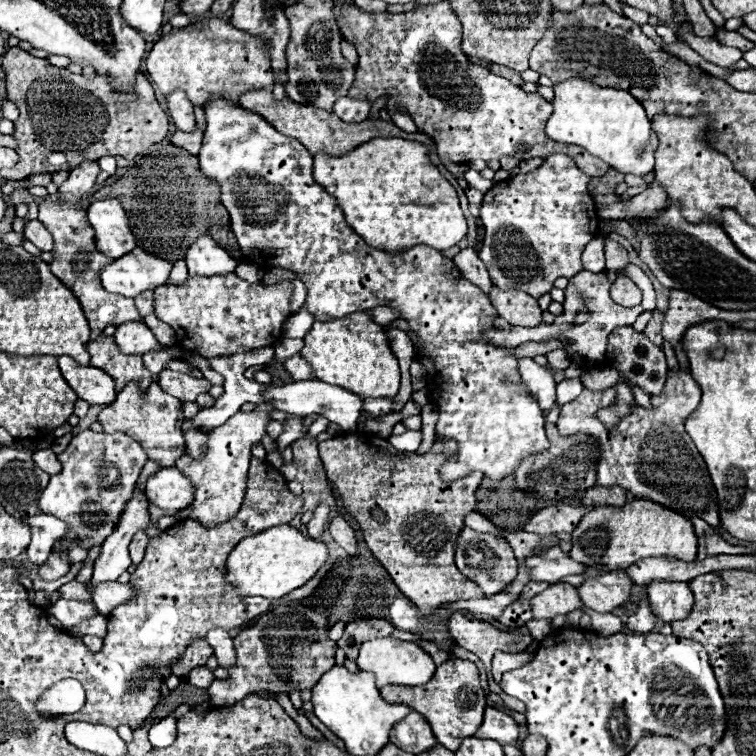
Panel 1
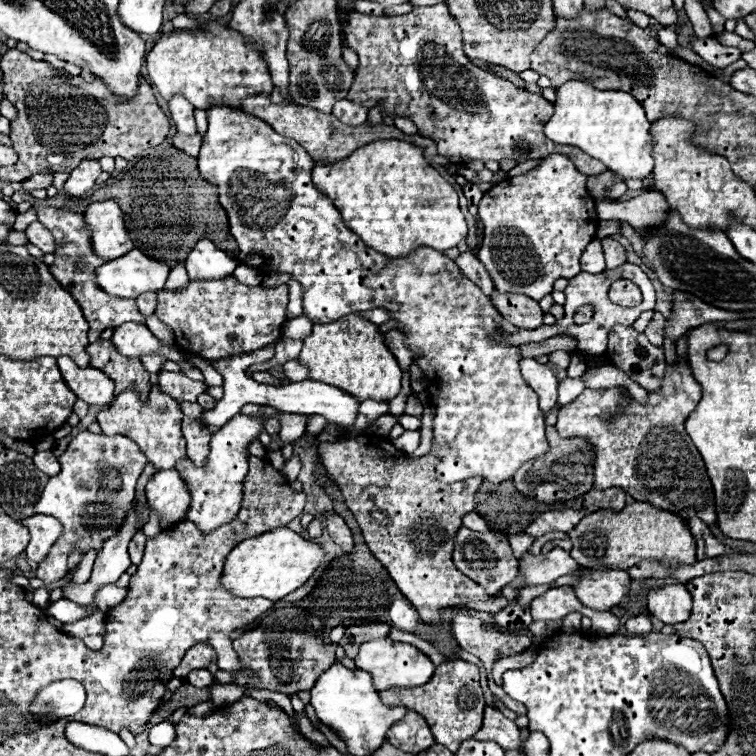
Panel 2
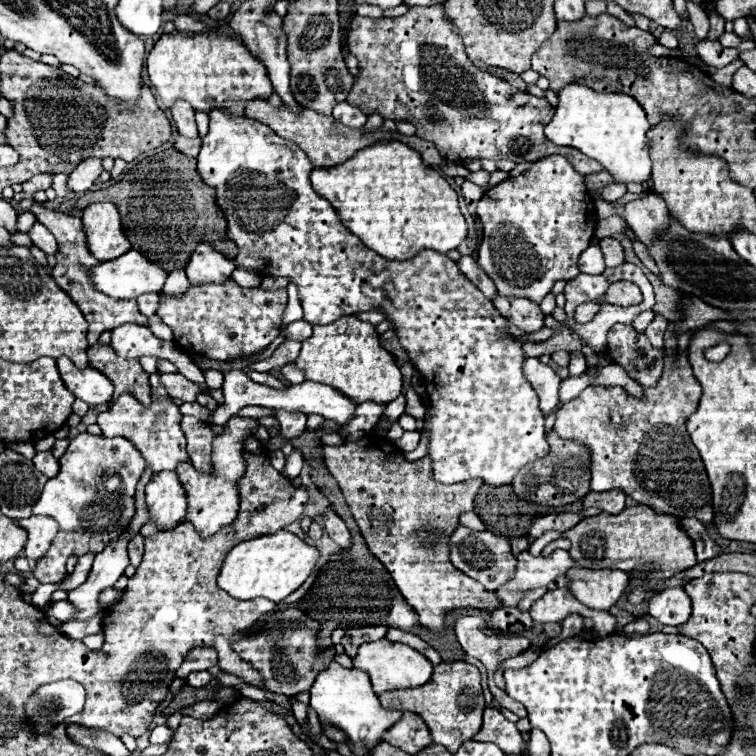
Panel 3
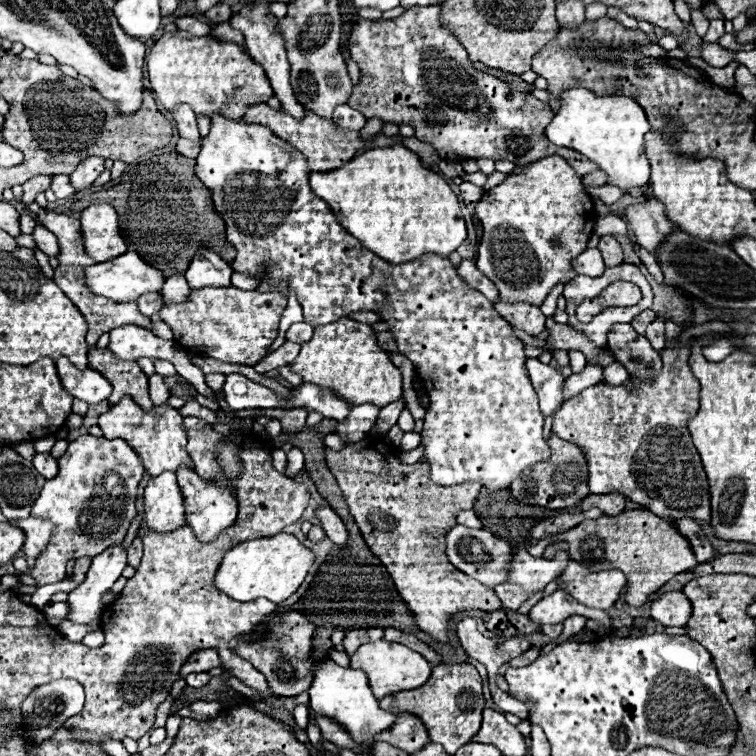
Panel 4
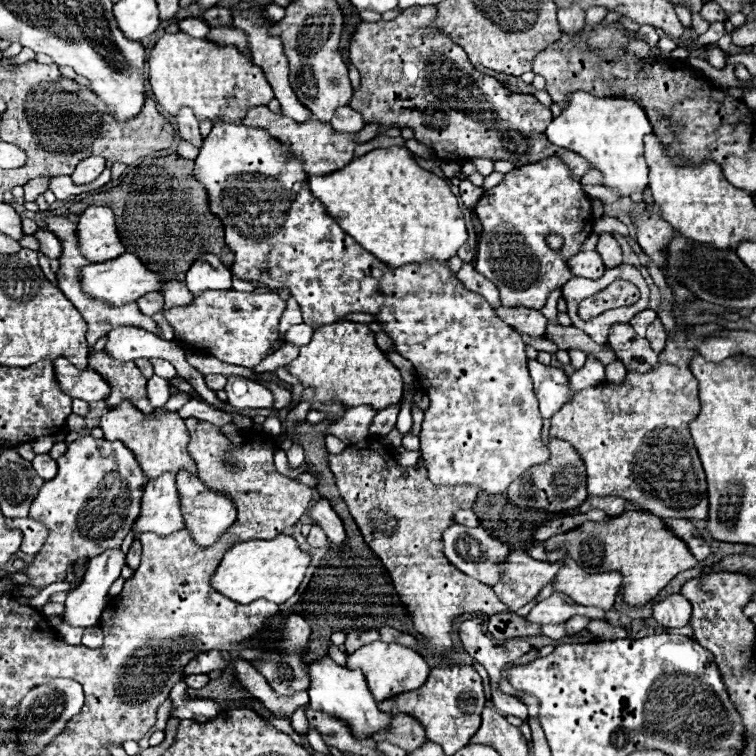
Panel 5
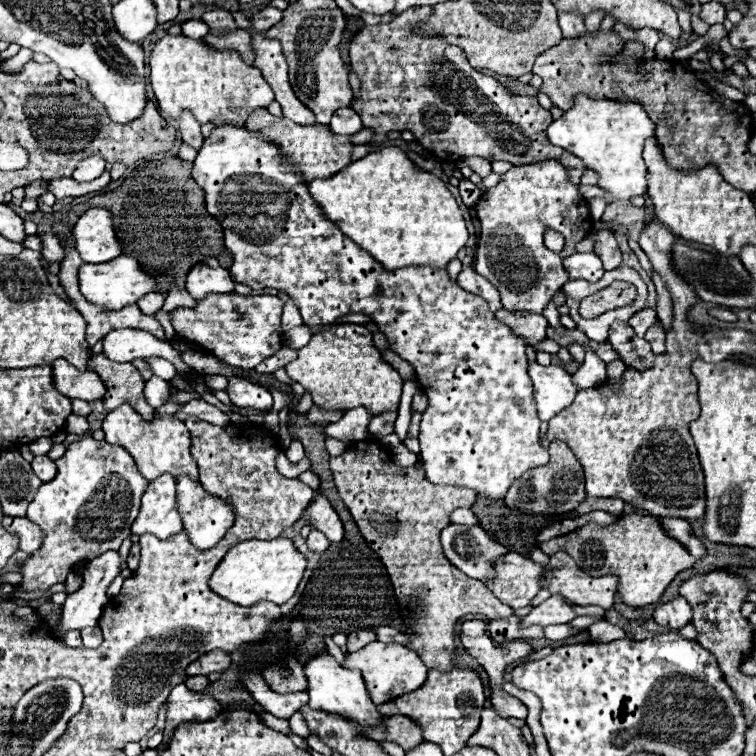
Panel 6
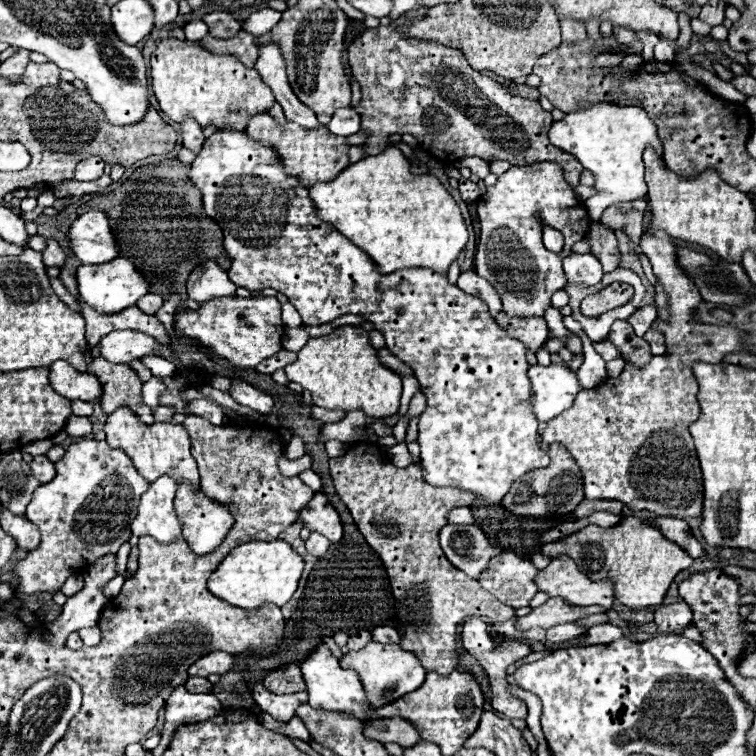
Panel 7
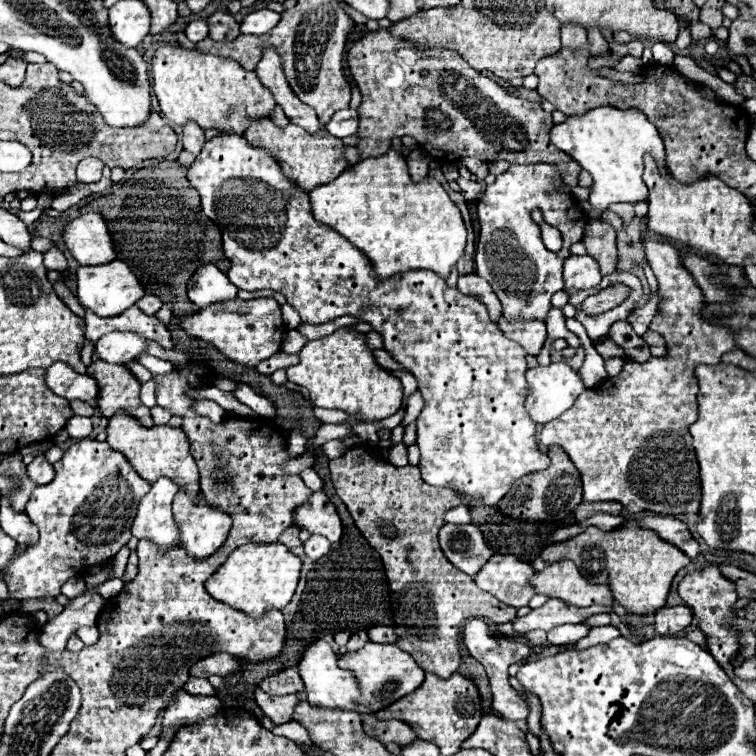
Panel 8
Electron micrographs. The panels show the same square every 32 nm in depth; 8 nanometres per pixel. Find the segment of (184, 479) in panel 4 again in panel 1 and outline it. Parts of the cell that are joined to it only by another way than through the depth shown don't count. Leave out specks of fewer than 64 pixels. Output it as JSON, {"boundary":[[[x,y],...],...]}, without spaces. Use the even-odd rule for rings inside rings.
{"boundary":[[[264,400],[258,404],[252,412],[238,412],[234,414],[222,428],[214,428],[208,432],[208,442],[206,450],[200,460],[182,456],[174,466],[180,468],[196,486],[194,492],[194,512],[188,516],[204,526],[214,526],[220,522],[230,520],[242,500],[244,500],[244,490],[246,490],[246,472],[252,460],[252,446],[262,444],[262,438],[266,436],[266,426],[272,420],[272,412],[276,408]]]}

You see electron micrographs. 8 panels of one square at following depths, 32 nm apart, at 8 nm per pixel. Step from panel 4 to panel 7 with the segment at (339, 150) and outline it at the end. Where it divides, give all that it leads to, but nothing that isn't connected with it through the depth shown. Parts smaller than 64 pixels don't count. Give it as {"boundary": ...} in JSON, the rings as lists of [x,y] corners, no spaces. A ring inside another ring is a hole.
{"boundary":[[[258,112],[250,118],[246,132],[254,140],[260,140],[262,144],[278,148],[276,152],[284,160],[286,174],[300,178],[300,182],[306,188],[310,188],[314,182],[328,182],[328,180],[336,178],[338,172],[342,172],[342,168],[346,168],[350,164],[350,160],[348,160],[350,144],[342,136],[332,136],[326,126],[318,126],[314,130],[308,130],[308,128],[302,128],[294,122],[278,124],[268,112]]]}

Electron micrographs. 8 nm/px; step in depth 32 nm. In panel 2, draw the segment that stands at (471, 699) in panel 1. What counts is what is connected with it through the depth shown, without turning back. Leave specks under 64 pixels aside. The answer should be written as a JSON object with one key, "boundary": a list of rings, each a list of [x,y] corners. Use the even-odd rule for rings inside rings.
{"boundary":[[[448,660],[436,666],[436,672],[428,684],[416,688],[386,688],[380,692],[380,698],[386,706],[406,706],[408,710],[424,716],[436,744],[446,746],[450,752],[456,752],[462,740],[468,740],[474,736],[474,732],[478,732],[486,708],[478,668],[466,660]]]}

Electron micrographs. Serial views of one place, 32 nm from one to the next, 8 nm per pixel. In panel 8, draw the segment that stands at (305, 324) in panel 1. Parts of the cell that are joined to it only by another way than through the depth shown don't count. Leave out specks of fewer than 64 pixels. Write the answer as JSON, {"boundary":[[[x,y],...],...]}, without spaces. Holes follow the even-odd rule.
{"boundary":[[[288,330],[286,338],[284,338],[284,344],[282,344],[282,350],[290,352],[290,354],[298,354],[304,344],[306,344],[306,338],[300,336],[298,330]]]}

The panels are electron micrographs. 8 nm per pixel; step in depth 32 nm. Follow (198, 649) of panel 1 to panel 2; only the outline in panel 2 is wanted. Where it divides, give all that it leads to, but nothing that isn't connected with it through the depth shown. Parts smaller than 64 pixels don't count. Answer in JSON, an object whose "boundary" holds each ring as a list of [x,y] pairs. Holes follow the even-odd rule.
{"boundary":[[[198,642],[190,648],[190,652],[184,654],[178,668],[174,668],[174,676],[176,678],[186,678],[186,672],[192,672],[194,668],[208,668],[208,664],[214,658],[216,658],[216,654],[214,654],[212,646],[208,646],[206,642]]]}

